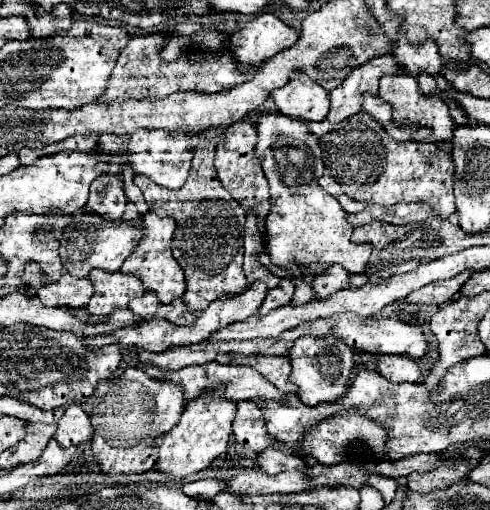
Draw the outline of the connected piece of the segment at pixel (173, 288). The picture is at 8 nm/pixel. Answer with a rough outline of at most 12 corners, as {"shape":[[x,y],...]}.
{"shape":[[145,213],[141,243],[121,273],[137,275],[161,303],[185,293],[171,253],[175,219]]}

